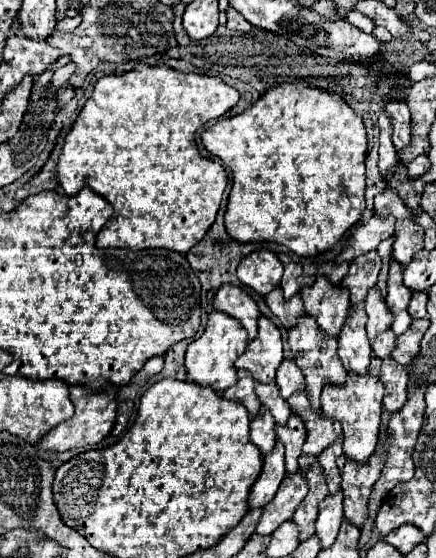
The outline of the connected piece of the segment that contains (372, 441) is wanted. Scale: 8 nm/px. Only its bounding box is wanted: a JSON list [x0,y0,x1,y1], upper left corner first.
[320,374,384,462]

